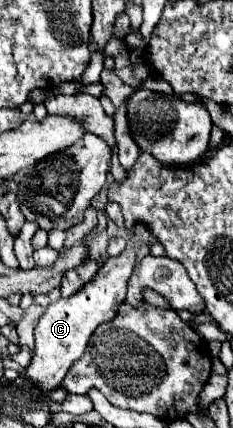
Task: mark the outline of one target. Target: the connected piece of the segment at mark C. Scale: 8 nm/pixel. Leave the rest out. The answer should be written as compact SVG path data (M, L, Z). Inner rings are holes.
M136 223L130 229L130 239L126 249L118 255L118 257L110 257L102 269L96 273L94 281L84 285L84 289L78 295L72 295L68 299L58 299L56 303L48 305L44 315L40 317L36 329L34 329L34 337L36 337L36 349L32 355L30 365L26 367L24 377L44 395L52 393L54 389L60 387L62 379L66 377L72 361L80 359L90 335L94 333L94 329L104 323L110 321L116 315L116 309L120 307L120 303L124 303L126 297L126 283L132 275L134 269L134 259L136 259L136 251L140 247L150 247L152 243L156 243L156 237L152 237L152 233L148 233L148 225L146 223Z

